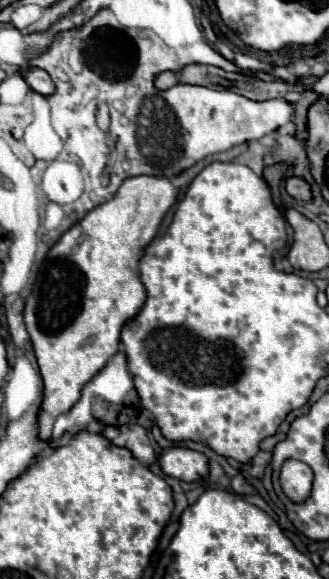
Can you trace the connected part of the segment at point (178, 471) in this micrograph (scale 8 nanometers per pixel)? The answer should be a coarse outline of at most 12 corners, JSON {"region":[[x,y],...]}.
{"region":[[169,448],[159,458],[165,474],[183,482],[209,476],[205,454]]}

